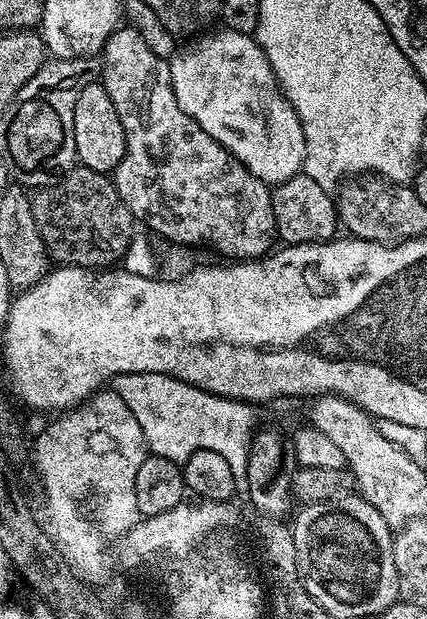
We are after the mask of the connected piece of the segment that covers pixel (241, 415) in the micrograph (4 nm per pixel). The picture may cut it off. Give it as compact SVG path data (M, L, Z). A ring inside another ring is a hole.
M155 372L120 374L114 377L112 390L140 422L147 449L153 455L184 462L196 450L216 450L228 461L238 485L245 485L250 447L256 436L255 409L249 403L214 396L188 382Z

